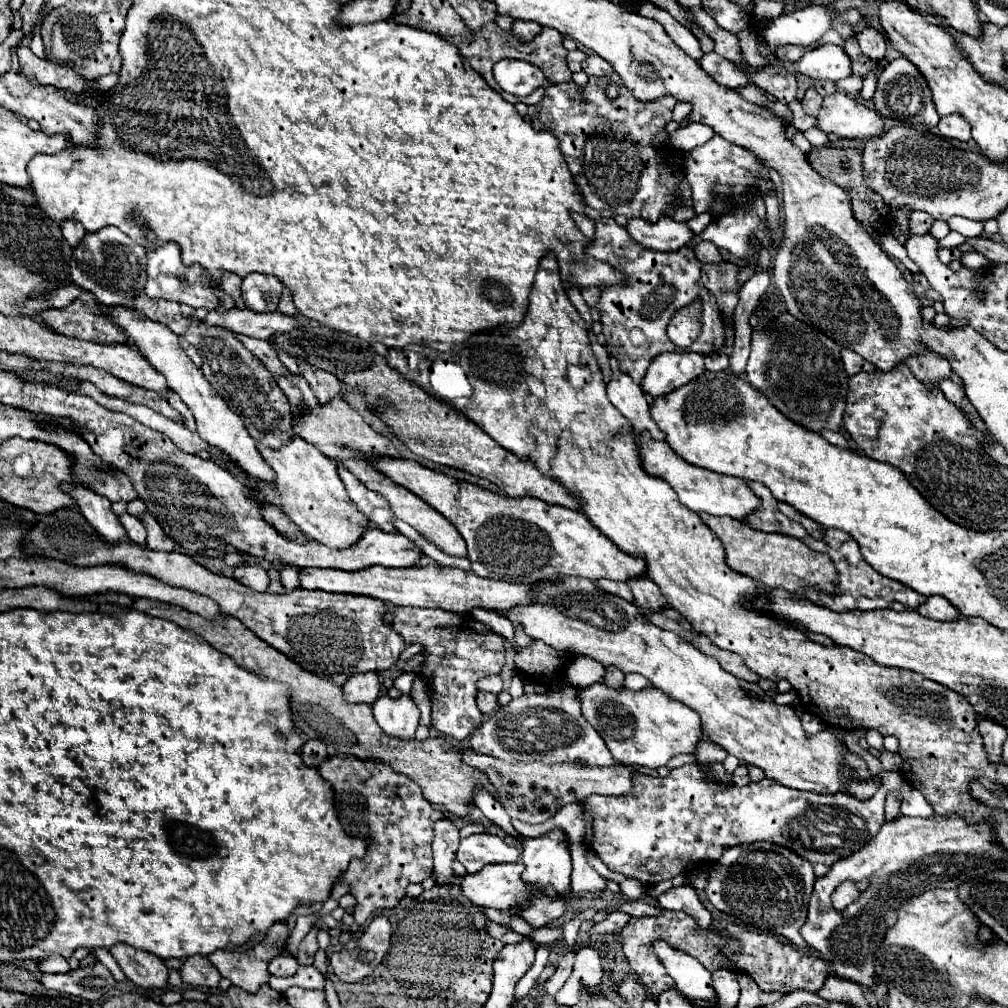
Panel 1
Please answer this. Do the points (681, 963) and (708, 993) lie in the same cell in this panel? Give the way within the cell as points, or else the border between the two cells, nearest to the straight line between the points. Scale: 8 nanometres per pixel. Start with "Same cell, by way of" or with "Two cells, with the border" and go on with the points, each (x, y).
Same cell, by way of (705, 991)

